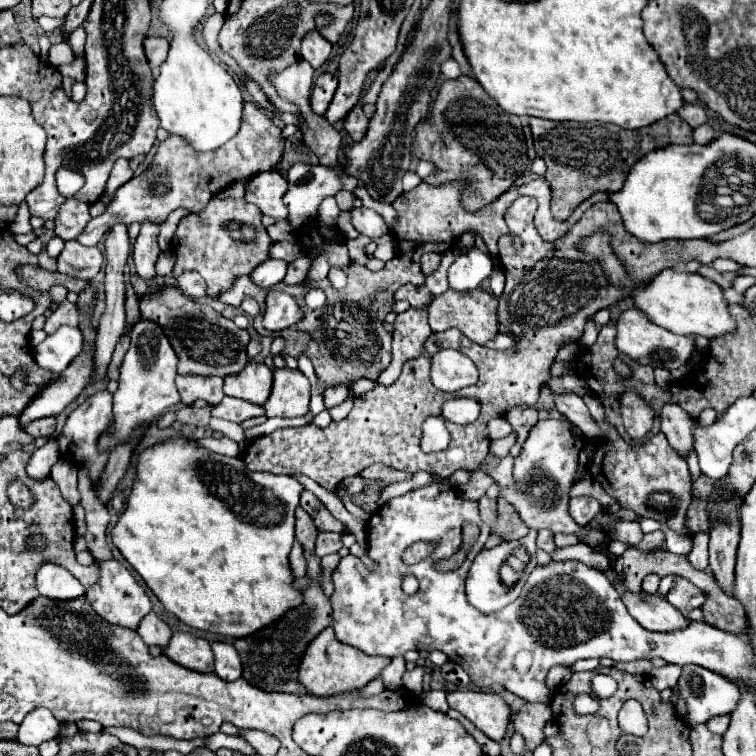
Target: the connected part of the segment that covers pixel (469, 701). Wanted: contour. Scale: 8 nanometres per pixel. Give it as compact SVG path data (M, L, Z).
M450 691L448 705L470 719L486 737L502 741L510 723L510 707L498 693Z

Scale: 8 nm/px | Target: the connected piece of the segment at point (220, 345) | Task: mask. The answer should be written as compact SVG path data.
M164 287L164 293L148 293L140 301L140 313L144 319L156 321L166 337L170 339L176 355L178 355L178 373L180 375L236 375L244 369L244 363L248 363L246 345L250 341L250 335L246 329L238 329L232 319L222 317L216 313L210 305L192 301L190 297L182 295L178 289Z

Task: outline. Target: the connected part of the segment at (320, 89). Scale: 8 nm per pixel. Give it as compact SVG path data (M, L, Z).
M322 73L314 81L314 87L310 93L310 107L312 107L312 111L316 111L316 115L326 113L332 97L334 97L336 87L338 87L338 77L332 73Z

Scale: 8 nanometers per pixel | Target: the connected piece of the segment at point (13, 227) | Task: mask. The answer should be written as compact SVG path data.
M22 203L19 205L17 216L9 225L9 229L13 235L26 234L32 231L30 225L30 213L28 213L28 205Z

